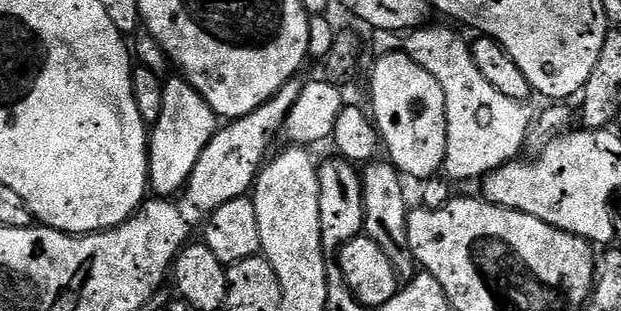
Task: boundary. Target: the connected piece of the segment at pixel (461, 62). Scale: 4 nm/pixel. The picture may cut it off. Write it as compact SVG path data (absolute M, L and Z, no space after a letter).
M421 25L407 33L399 36L399 50L414 60L430 77L442 85L442 93L446 97L446 157L444 158L443 174L449 180L474 179L483 177L491 171L496 171L502 165L513 162L516 155L524 147L528 139L528 130L534 127L534 111L532 115L531 106L528 103L514 101L514 97L506 97L498 93L486 77L482 77L478 65L474 65L474 57L469 40L463 39L456 31L448 27L428 27Z

